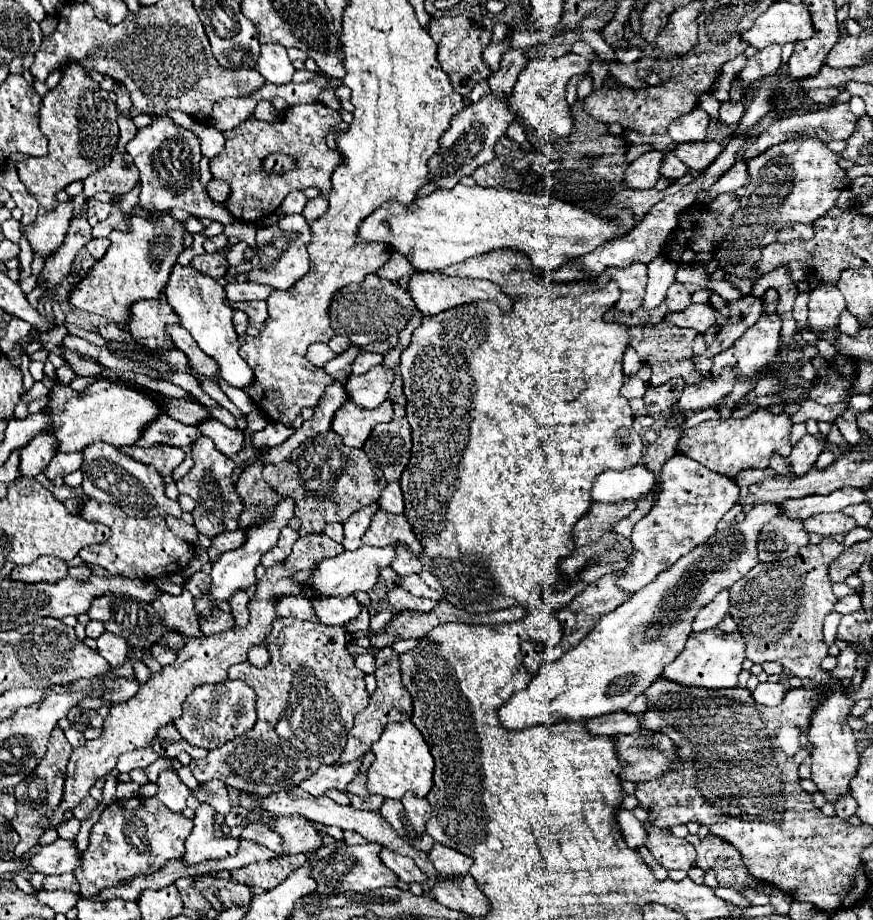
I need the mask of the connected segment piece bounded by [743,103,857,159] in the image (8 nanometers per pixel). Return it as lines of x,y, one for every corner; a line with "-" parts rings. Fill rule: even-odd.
839,103
835,107
829,107
829,109
821,109
821,111
813,111
813,113
797,113
797,115
783,115
781,119
775,119
761,135
757,135
753,141
751,141
751,147
747,151
743,151
743,157
755,157
759,153
763,153
769,145
773,143
781,143
781,141
787,141
787,139
793,139
793,137
799,137
799,135
819,135
821,139
827,139
827,141
833,141
833,139
847,139
853,129
855,129
855,121
857,117
849,111
849,103

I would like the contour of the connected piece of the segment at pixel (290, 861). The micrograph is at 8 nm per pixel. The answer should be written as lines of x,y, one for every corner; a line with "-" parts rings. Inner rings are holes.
283,855
273,861
259,861
255,865
247,865
243,869
227,871
227,873
215,873
215,877
227,877
237,883
245,883
251,887
261,887
261,889
273,889
277,887
291,871
301,867
305,863
305,855

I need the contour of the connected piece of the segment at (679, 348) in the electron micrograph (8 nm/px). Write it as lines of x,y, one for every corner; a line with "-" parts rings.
659,323
659,325
647,325
647,327
629,327
629,345
639,353
641,361
651,369
651,387
661,387
673,377
683,377
685,385
697,385
703,381
701,371
695,369
691,357
693,357
693,339
699,335
699,331
691,329
679,329
671,327
671,323

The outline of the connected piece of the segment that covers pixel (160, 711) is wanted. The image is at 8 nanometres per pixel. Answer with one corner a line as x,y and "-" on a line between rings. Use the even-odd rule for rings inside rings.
315,533
315,535
309,535
309,537
297,539
291,555
285,561
269,567
265,577
261,581
257,581
255,595
249,603
249,611
251,611
249,625
235,627
233,631
225,631
225,633
219,633
219,635
213,635
213,637
203,635
203,637
189,639
187,647
183,647
183,651
177,651
177,659
171,665
165,665
159,673
153,673
149,677
149,681
139,687
139,691
133,699
129,699
123,705
113,705
109,709
111,711
109,717
103,723
103,735
99,739
87,741
85,745
73,749
71,759
67,763
63,803
59,805
59,811
55,811
55,815
51,815
47,827
57,827
63,821
63,813
67,809
75,809
83,801
83,797
93,787
95,779
107,775
115,767
117,757
121,753
149,747
153,737
155,737
155,731
159,727
167,725
167,723
173,723
181,715
181,705
187,699
187,695
191,695
191,691
195,687
199,687
203,683
211,683
211,685
223,683
227,679
225,671
235,663
245,663
247,661
247,651
253,645
265,645
265,639
273,631
273,621
277,619
277,603
279,603
281,597
287,597
287,595
303,595
307,599
317,599
319,597
319,591
313,591
311,587
305,587
303,583
297,583
293,579
293,573
303,571
303,569
311,569
321,559
335,557
343,551
345,551
343,545
335,543
325,533

